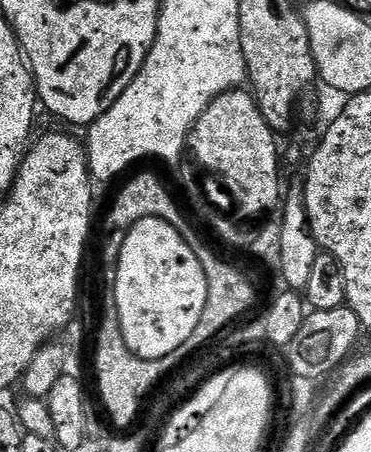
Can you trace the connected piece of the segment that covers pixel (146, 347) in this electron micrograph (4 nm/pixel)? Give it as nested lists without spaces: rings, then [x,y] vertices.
[[[147,218],[126,231],[114,297],[122,336],[134,356],[158,360],[182,348],[198,328],[198,320],[202,320],[207,295],[206,272],[202,272],[202,264],[190,244],[173,226]]]

